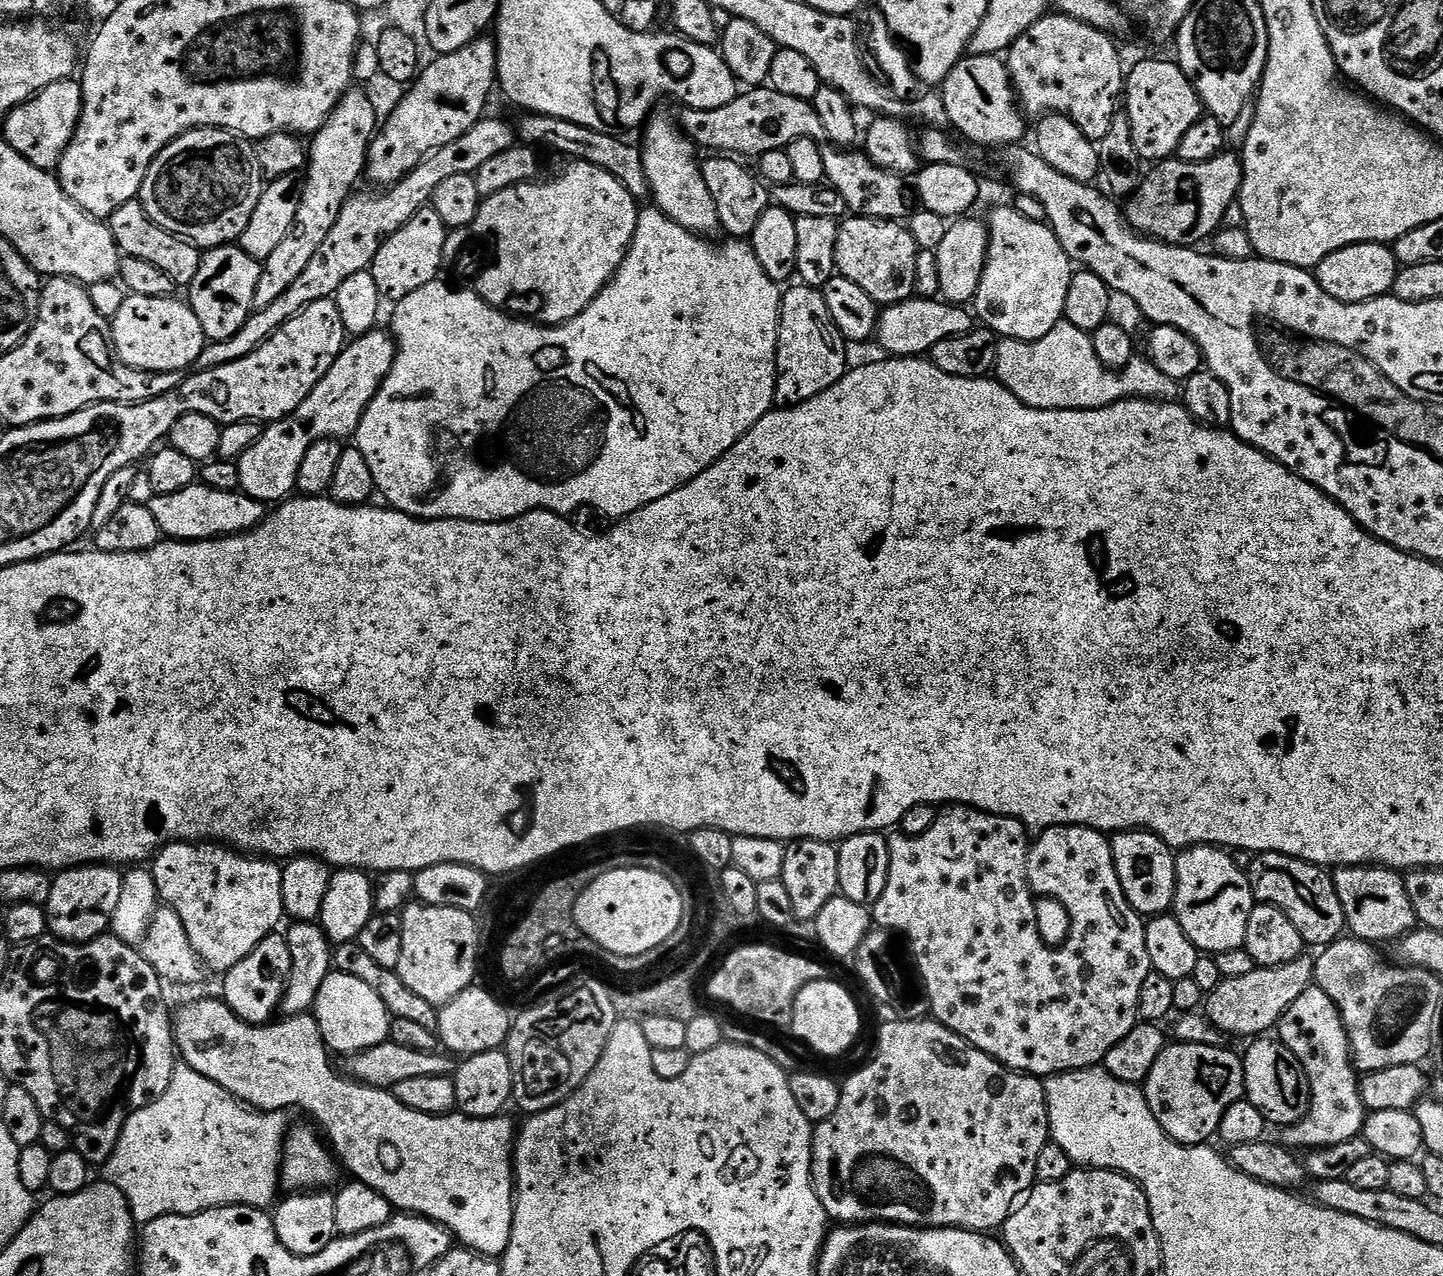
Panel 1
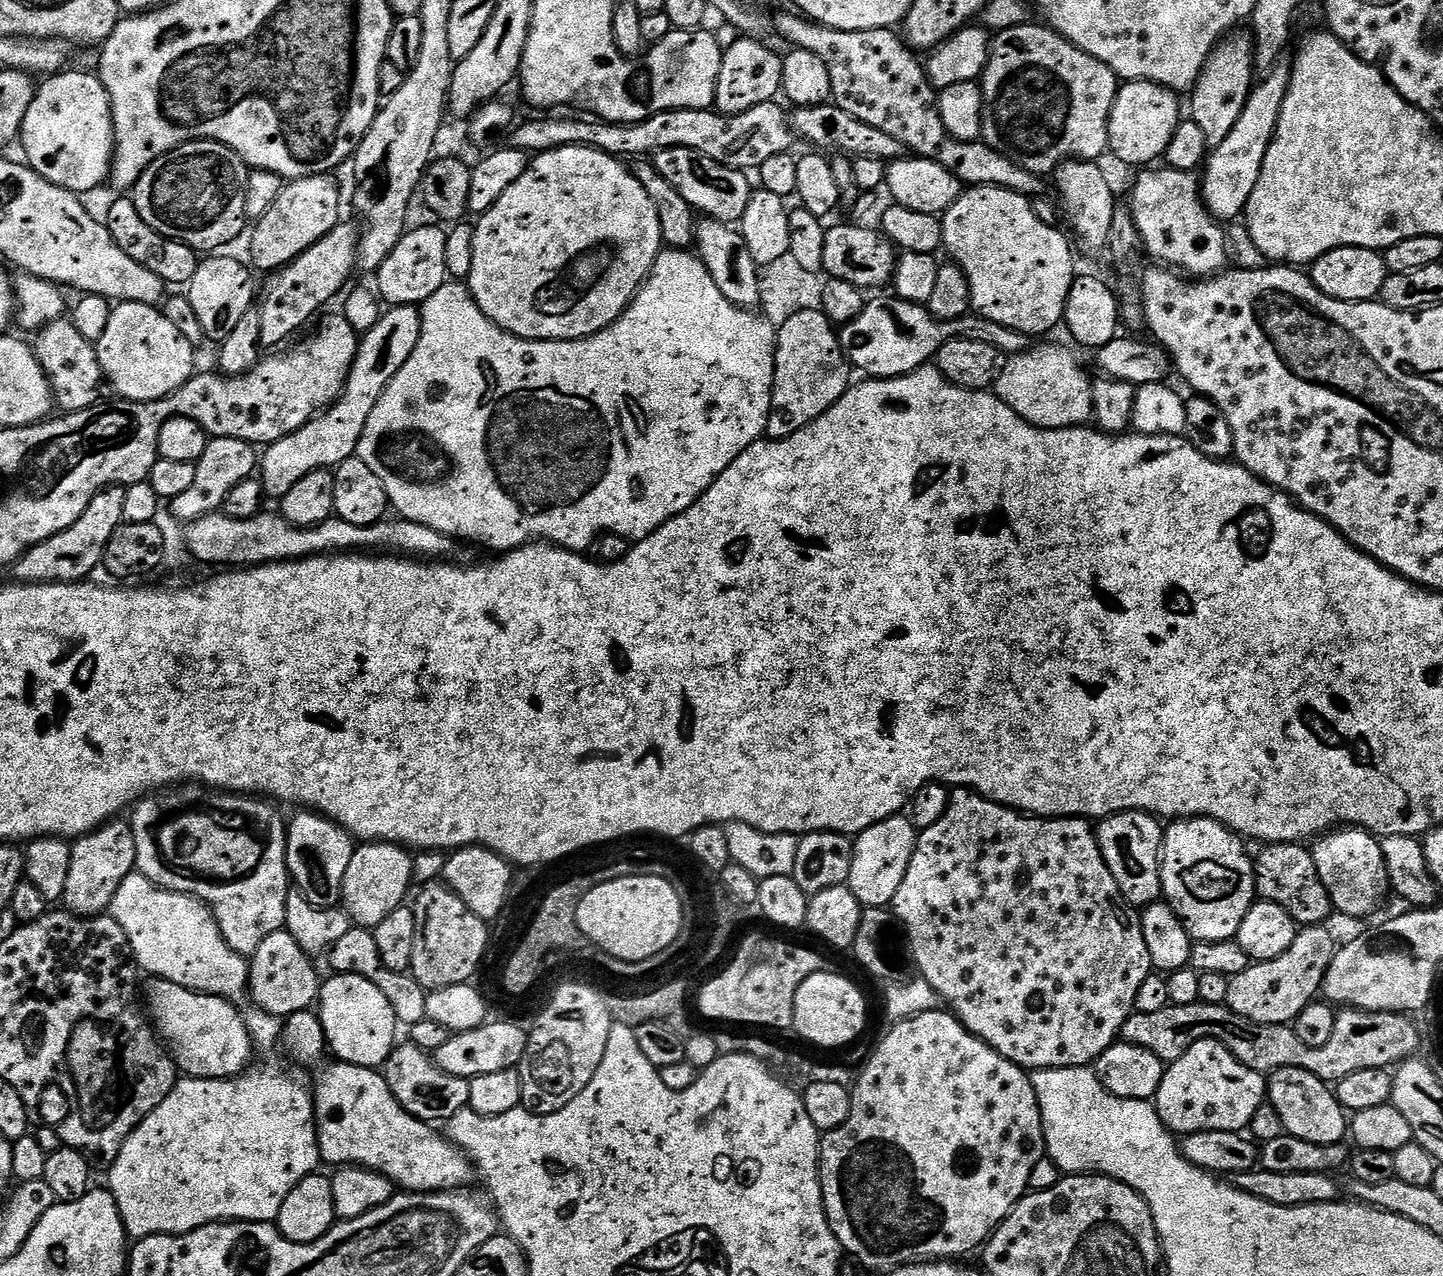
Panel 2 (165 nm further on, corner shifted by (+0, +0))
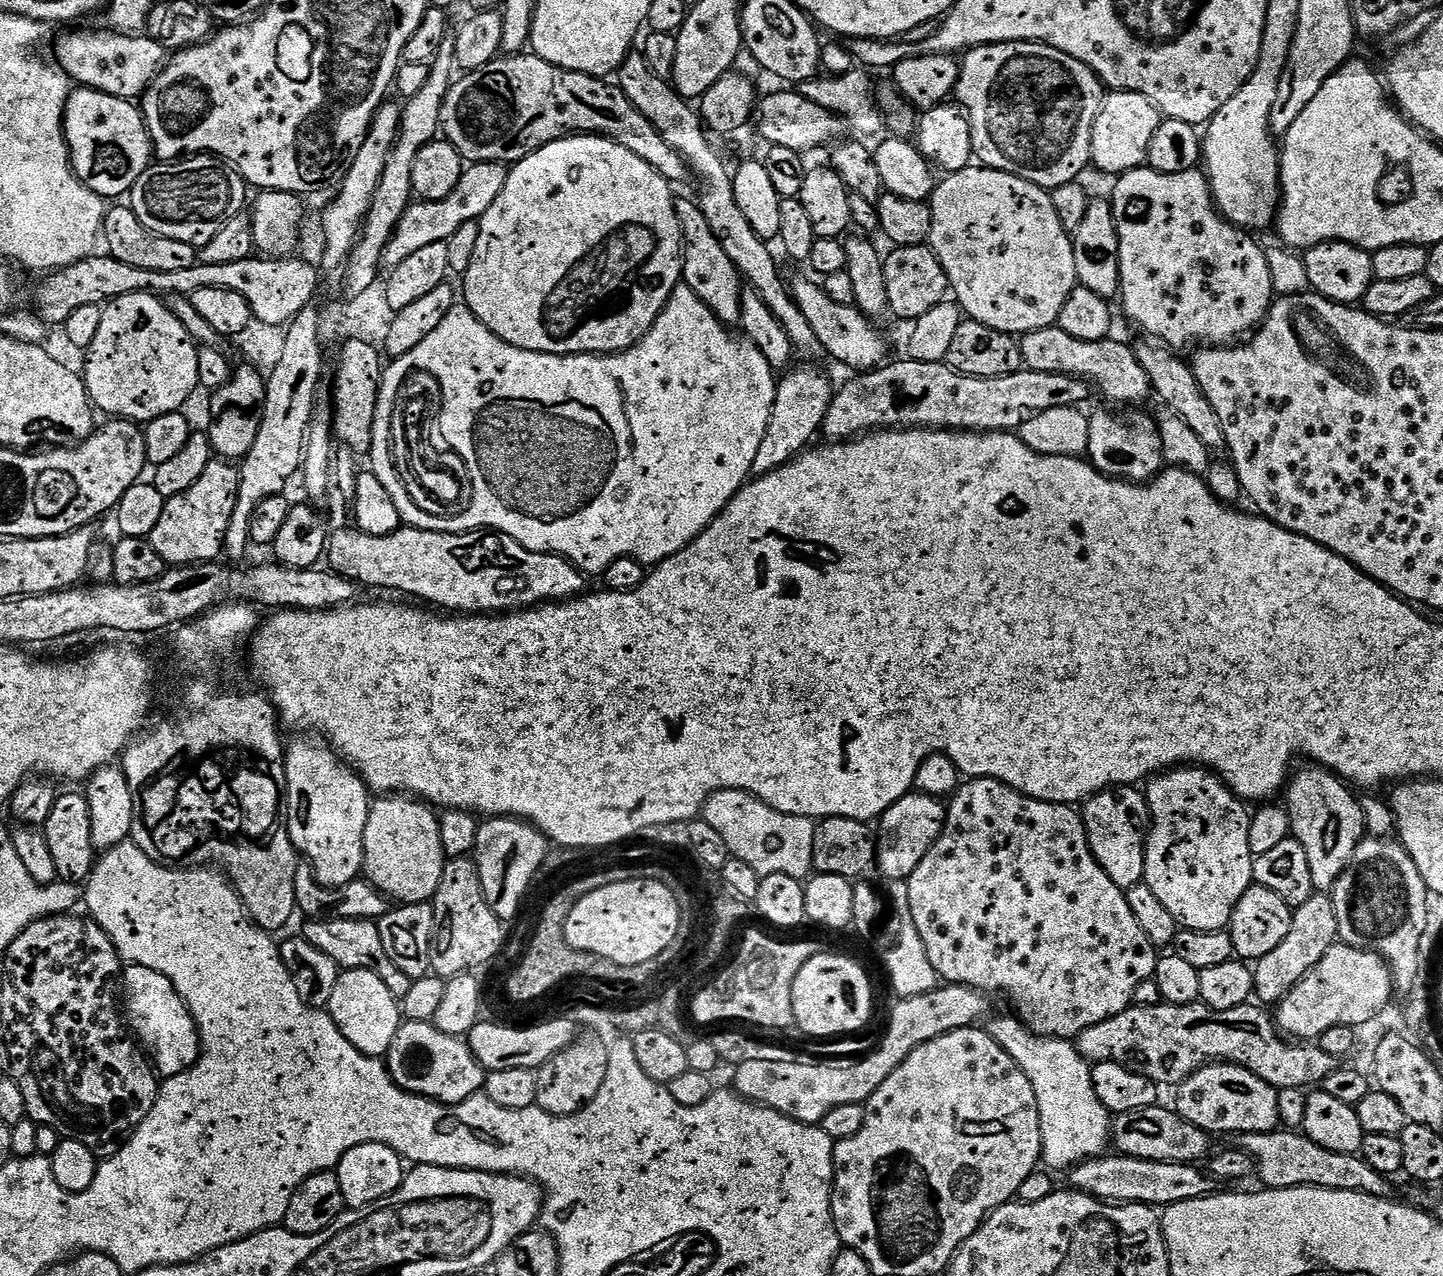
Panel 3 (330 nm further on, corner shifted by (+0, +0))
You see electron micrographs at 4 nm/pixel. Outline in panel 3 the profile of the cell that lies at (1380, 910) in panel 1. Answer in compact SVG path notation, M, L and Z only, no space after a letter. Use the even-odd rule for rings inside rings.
M1304 766L1300 773L1293 775L1286 785L1286 807L1292 836L1306 850L1306 859L1310 862L1310 878L1314 878L1316 892L1320 894L1331 893L1336 880L1352 863L1352 855L1355 854L1361 840L1365 839L1364 811L1360 805L1357 793L1345 781L1341 780L1334 772L1329 772L1323 766Z

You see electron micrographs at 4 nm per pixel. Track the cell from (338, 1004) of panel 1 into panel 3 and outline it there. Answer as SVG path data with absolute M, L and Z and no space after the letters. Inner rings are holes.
M370 970L341 971L338 982L334 982L334 994L330 994L327 1013L333 1022L346 1034L353 1046L358 1046L362 1054L377 1058L387 1057L402 1023L402 1008L398 998L386 990L386 982Z

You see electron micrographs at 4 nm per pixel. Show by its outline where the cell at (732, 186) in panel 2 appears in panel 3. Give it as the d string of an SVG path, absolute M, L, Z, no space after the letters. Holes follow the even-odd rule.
M504 54L489 62L482 71L477 70L461 77L461 80L459 77L453 83L444 100L440 123L443 139L452 143L465 161L511 166L555 140L563 140L573 134L595 134L617 140L626 146L626 150L638 154L642 162L650 162L650 166L654 166L654 170L658 170L658 174L662 174L669 182L690 176L684 156L678 154L678 150L674 150L674 146L670 146L670 142L666 142L658 130L654 130L652 123L628 101L620 87L607 79L559 68L535 54Z

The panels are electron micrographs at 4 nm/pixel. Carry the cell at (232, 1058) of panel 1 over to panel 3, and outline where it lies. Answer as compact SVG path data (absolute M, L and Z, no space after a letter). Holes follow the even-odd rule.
M127 965L122 972L122 1008L126 1013L127 1027L134 1033L152 1067L161 1077L177 1076L187 1068L195 1066L201 1053L200 1029L196 1027L196 1020L190 1014L186 1002L178 994L178 990L174 990L174 982L170 982L166 974L158 974L158 970L150 970L150 966Z

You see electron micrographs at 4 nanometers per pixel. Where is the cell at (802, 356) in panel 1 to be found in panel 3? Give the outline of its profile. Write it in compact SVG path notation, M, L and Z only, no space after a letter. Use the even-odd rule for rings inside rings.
M795 368L785 371L779 377L774 410L770 414L770 426L766 426L766 438L762 438L762 446L758 446L758 455L752 463L756 476L778 470L805 451L813 443L812 435L823 429L824 419L830 410L834 395L831 378L820 368Z

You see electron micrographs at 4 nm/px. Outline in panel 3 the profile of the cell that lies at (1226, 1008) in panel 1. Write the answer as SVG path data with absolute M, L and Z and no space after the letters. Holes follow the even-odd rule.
M1313 894L1302 906L1294 909L1290 934L1286 934L1286 942L1278 946L1278 950L1270 950L1266 958L1255 961L1252 968L1254 978L1254 996L1261 1005L1279 1005L1290 990L1305 976L1317 962L1338 942L1338 918L1332 905L1331 895Z

